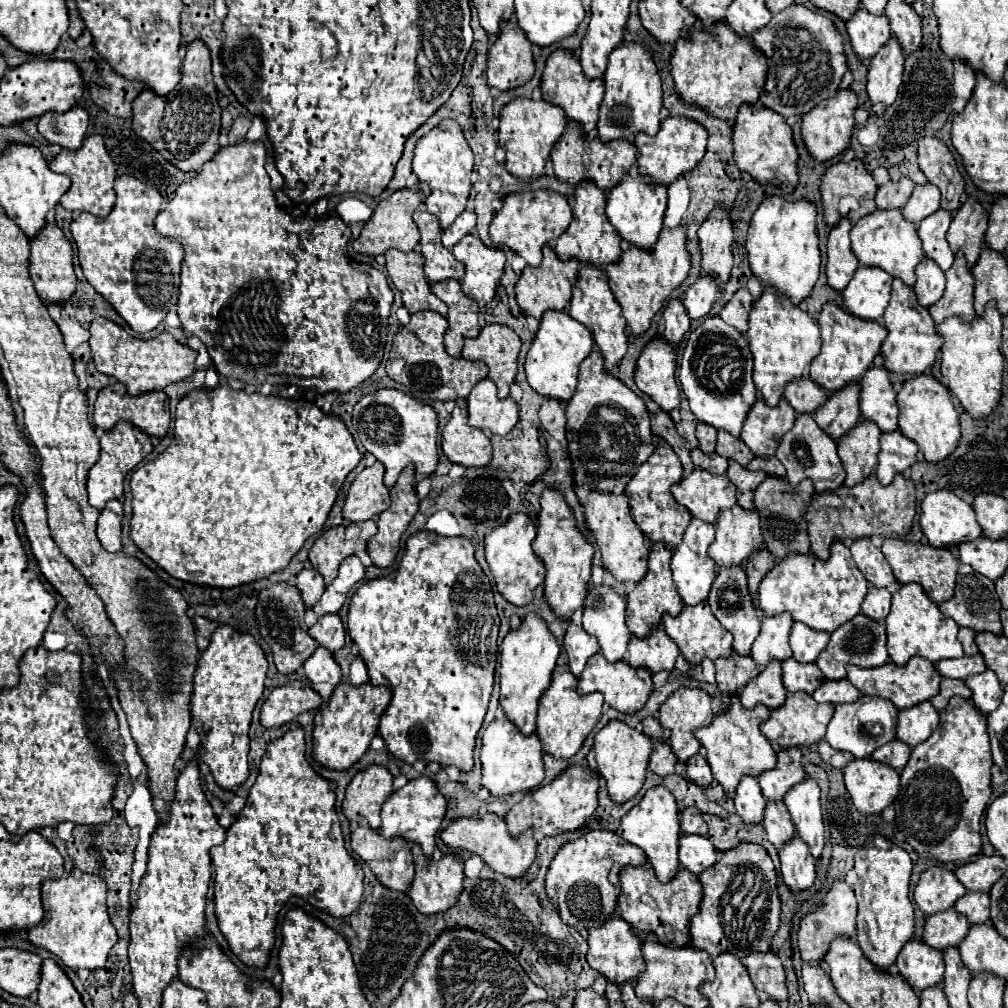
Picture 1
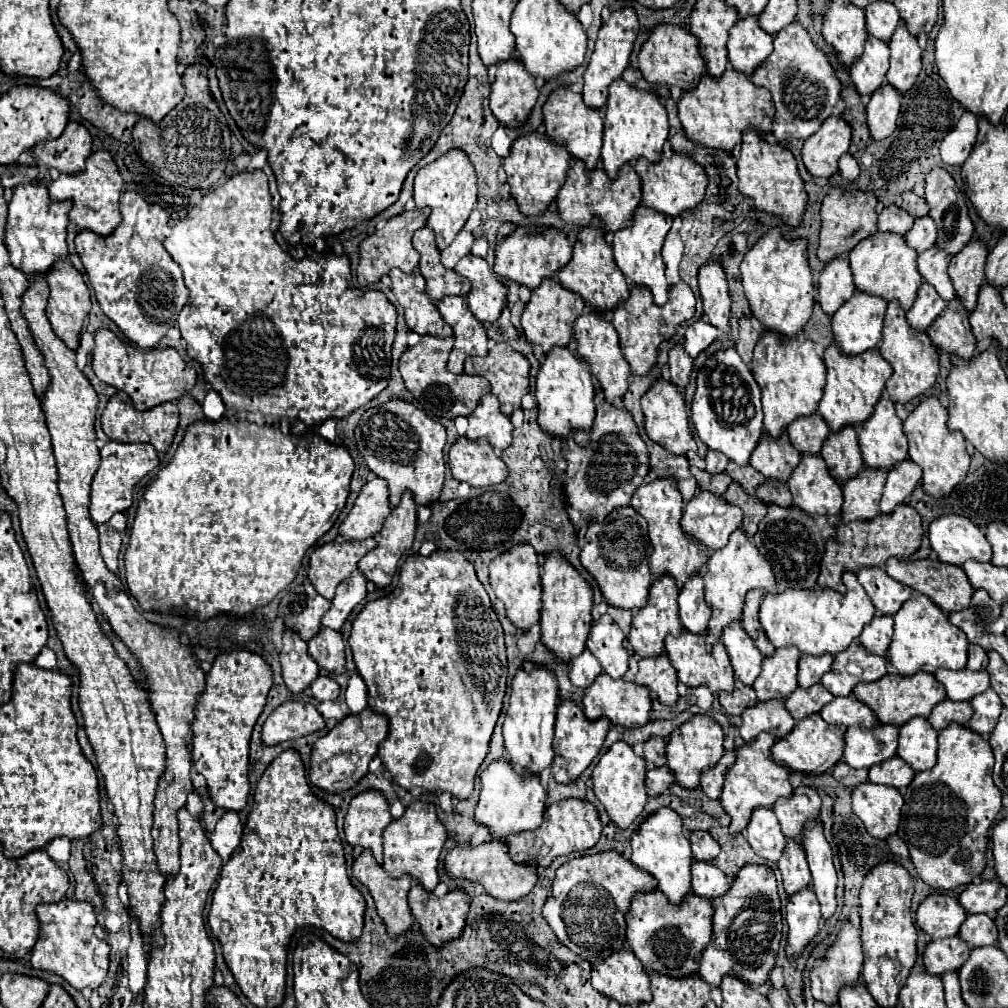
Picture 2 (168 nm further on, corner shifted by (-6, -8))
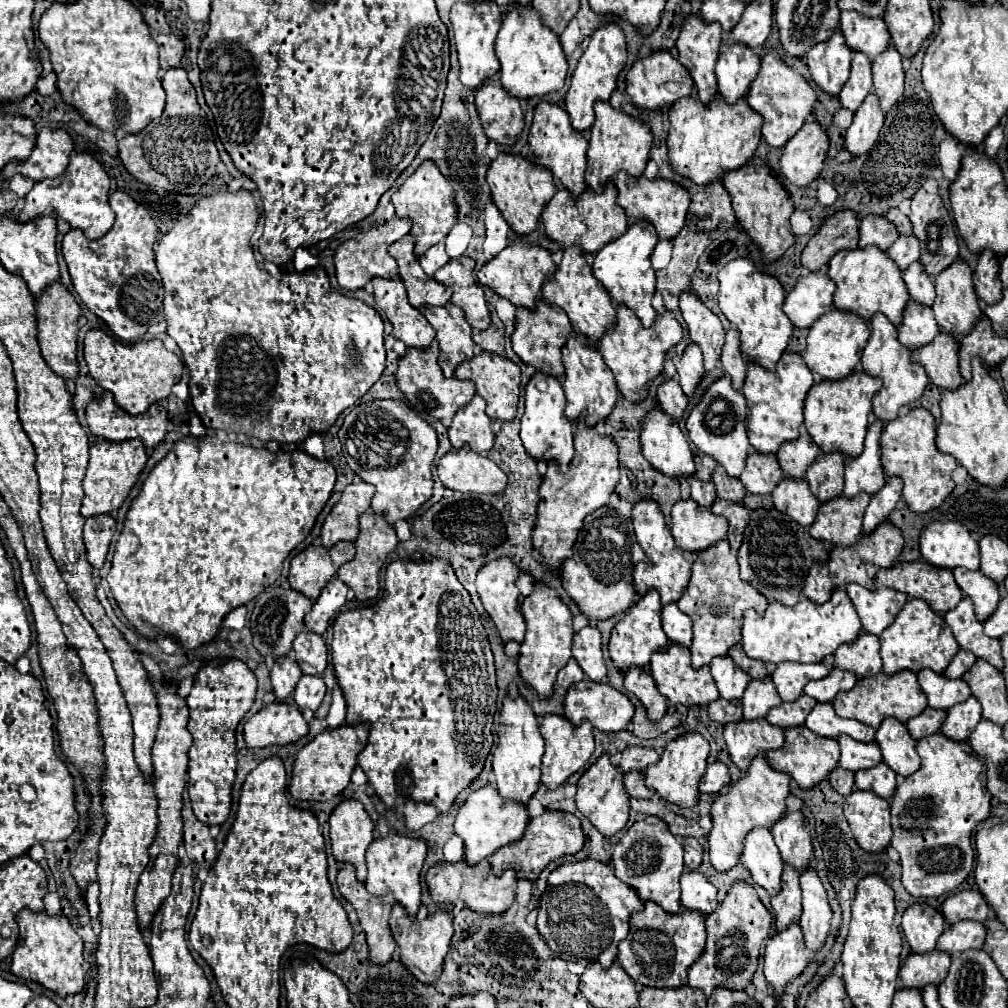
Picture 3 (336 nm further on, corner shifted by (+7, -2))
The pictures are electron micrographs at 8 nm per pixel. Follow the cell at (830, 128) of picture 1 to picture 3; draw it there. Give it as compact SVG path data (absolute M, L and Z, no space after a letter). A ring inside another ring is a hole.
M817 120L805 122L803 128L783 148L781 172L795 186L805 186L819 176L827 160L827 150L829 136L825 128Z

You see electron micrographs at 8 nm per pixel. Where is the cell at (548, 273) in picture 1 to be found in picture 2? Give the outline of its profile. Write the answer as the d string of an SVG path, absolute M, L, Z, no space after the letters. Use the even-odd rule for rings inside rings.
M542 280L542 284L532 292L532 298L522 314L524 336L532 346L540 346L544 354L548 354L554 346L568 346L572 340L572 326L582 312L584 302L578 294L562 288L556 280Z

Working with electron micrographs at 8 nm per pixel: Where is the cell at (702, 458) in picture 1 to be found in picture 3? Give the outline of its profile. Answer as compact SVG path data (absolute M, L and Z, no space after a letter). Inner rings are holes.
M689 476L687 482L689 482L689 486L691 486L691 498L697 500L701 506L707 506L707 508L709 508L709 506L713 504L713 500L717 498L715 488L713 488L713 482L711 482L711 480L703 482L703 480L695 478L695 476Z

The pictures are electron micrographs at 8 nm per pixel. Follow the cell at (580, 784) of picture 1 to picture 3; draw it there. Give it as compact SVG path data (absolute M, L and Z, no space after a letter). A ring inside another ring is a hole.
M545 810L541 816L531 818L531 822L527 824L527 830L523 834L523 838L515 844L503 846L499 848L491 858L491 866L493 872L501 874L501 870L513 868L517 872L517 878L527 878L527 880L537 880L539 872L553 860L559 858L563 854L575 854L577 850L581 850L585 844L585 834L581 828L581 822L575 814L569 812L559 812L559 810Z

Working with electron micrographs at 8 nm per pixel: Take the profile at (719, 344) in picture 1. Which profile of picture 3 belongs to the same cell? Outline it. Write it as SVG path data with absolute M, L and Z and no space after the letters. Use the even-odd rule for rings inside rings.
M723 374L717 378L701 396L699 404L687 414L687 432L693 444L707 456L715 458L729 476L741 476L745 468L745 458L751 452L751 444L747 438L747 400L743 392L735 390L731 384L731 376Z

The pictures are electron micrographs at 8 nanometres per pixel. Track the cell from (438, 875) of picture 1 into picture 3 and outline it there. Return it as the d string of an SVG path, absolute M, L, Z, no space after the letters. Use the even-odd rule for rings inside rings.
M399 902L393 904L393 912L391 912L391 930L393 936L401 948L401 962L417 976L417 980L431 984L433 980L437 980L437 976L441 974L441 964L445 954L449 952L451 946L451 936L453 936L453 918L447 910L437 910L435 914L429 914L425 920L419 920L415 916L409 916L405 912L405 908L401 908Z

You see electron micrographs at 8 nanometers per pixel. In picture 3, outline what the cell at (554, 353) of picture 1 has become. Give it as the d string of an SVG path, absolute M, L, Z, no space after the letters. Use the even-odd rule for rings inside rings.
M535 372L525 386L525 412L521 416L521 440L527 452L537 460L557 460L565 472L567 464L575 456L573 448L573 428L575 424L563 414L565 412L565 392L559 378Z

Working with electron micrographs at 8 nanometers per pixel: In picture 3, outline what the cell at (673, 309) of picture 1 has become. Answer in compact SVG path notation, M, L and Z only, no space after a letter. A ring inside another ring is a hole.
M675 378L665 380L659 388L657 388L657 400L659 406L673 416L675 420L679 420L683 416L683 410L687 408L687 396L681 390L681 384Z

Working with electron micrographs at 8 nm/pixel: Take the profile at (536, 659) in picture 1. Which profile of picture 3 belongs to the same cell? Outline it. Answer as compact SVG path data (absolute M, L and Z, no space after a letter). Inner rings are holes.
M507 694L499 714L497 748L493 752L495 784L503 798L527 804L527 800L537 792L537 786L539 786L543 752L545 752L545 746L539 734L539 718L535 716L531 704L521 694L517 694L515 698Z

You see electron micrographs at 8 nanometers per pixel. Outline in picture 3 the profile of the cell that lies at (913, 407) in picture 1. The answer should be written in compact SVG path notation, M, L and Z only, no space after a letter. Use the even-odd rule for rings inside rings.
M913 408L903 416L897 416L883 428L881 446L883 446L883 468L885 476L901 476L905 482L903 498L913 512L927 512L937 508L945 496L955 488L951 478L955 470L955 458L943 454L935 446L935 418L925 408Z

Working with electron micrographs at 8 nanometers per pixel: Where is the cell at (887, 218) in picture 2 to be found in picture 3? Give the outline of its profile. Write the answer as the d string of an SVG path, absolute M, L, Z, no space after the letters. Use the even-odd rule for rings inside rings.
M865 216L861 218L861 226L859 226L861 238L859 238L859 246L879 246L883 250L887 250L899 236L897 226L891 224L885 216Z

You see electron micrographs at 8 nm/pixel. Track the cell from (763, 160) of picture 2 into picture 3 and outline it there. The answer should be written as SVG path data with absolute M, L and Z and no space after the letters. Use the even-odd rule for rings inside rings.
M753 156L743 168L729 170L723 174L723 186L727 188L733 210L741 226L747 230L747 234L761 246L761 254L765 262L773 262L785 254L785 250L795 242L795 234L789 224L789 216L793 214L795 206L787 190L781 186L781 182L771 174L771 168L765 160Z

